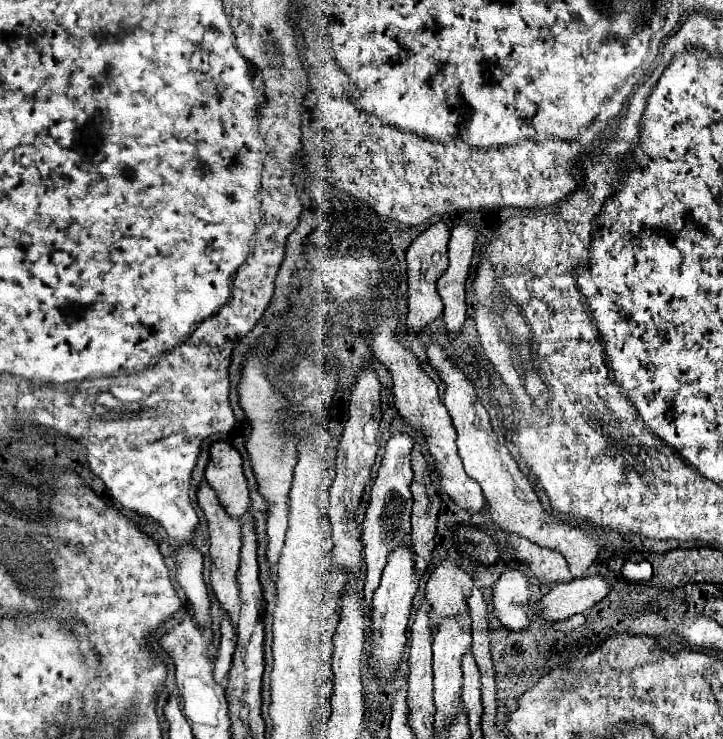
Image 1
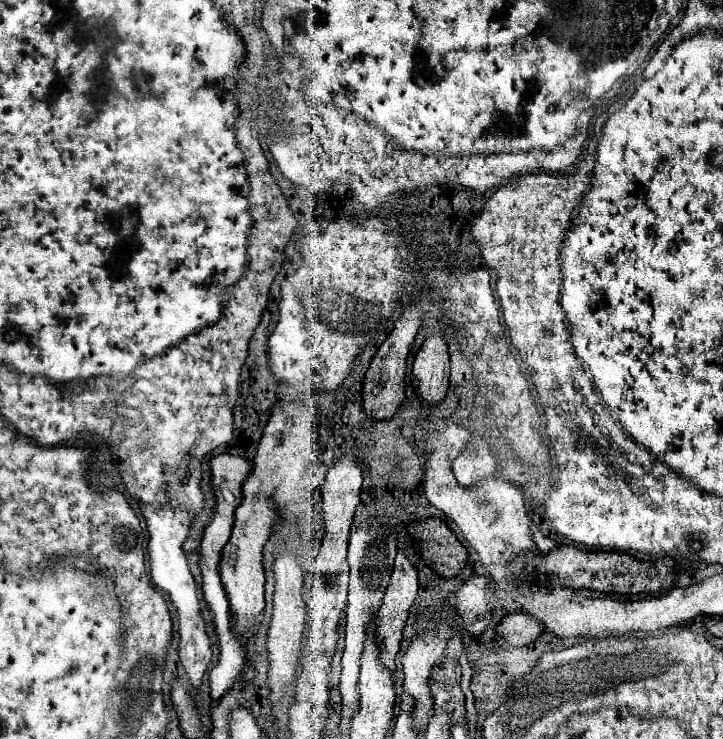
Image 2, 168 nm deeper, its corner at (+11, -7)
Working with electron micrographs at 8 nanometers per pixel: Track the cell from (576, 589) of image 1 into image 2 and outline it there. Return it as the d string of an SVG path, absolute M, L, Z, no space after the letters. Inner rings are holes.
M512 613L502 619L496 633L502 637L504 647L524 647L534 643L544 633L544 623L528 613Z

